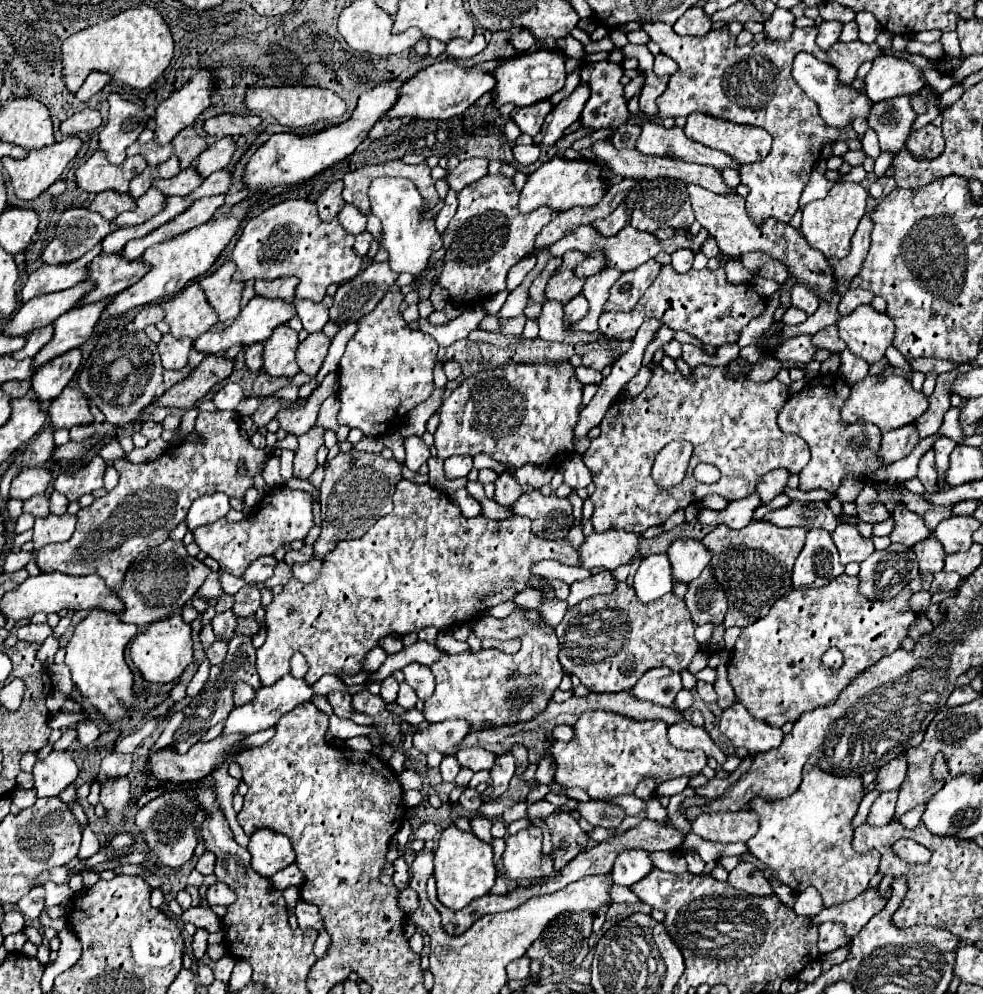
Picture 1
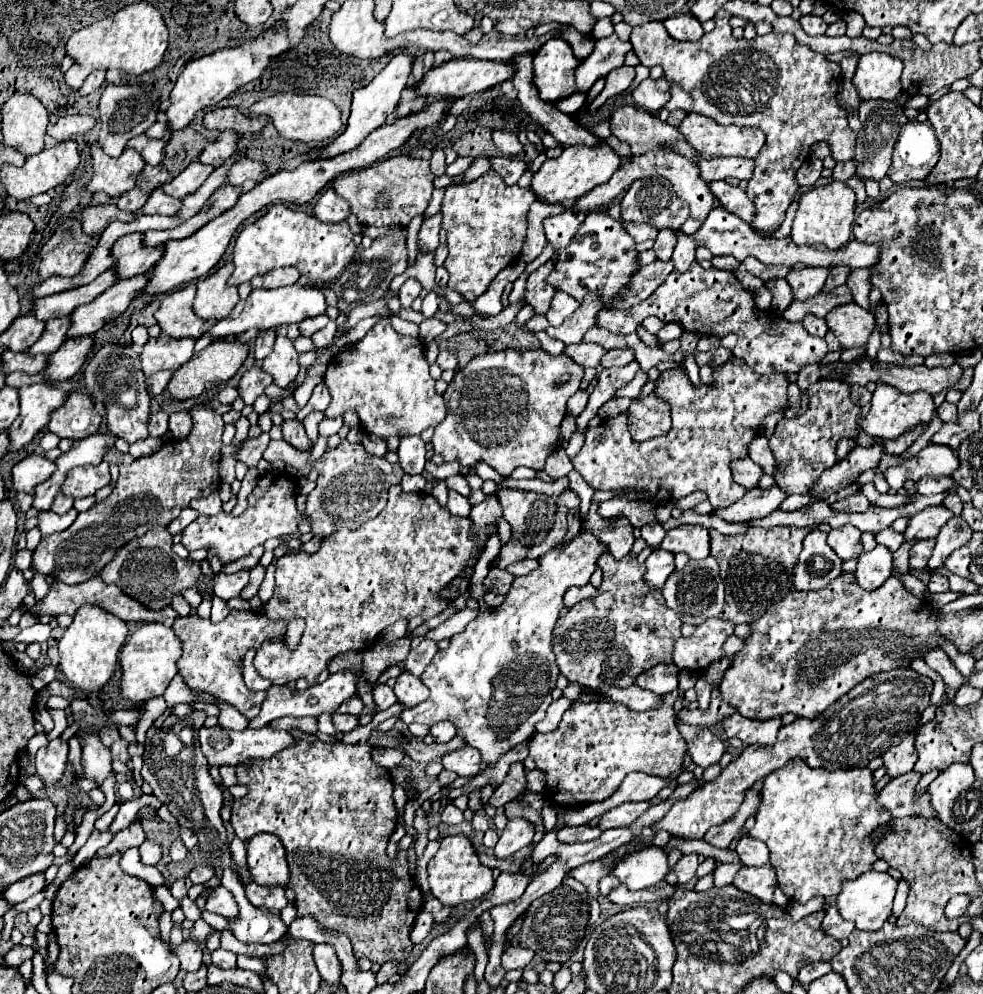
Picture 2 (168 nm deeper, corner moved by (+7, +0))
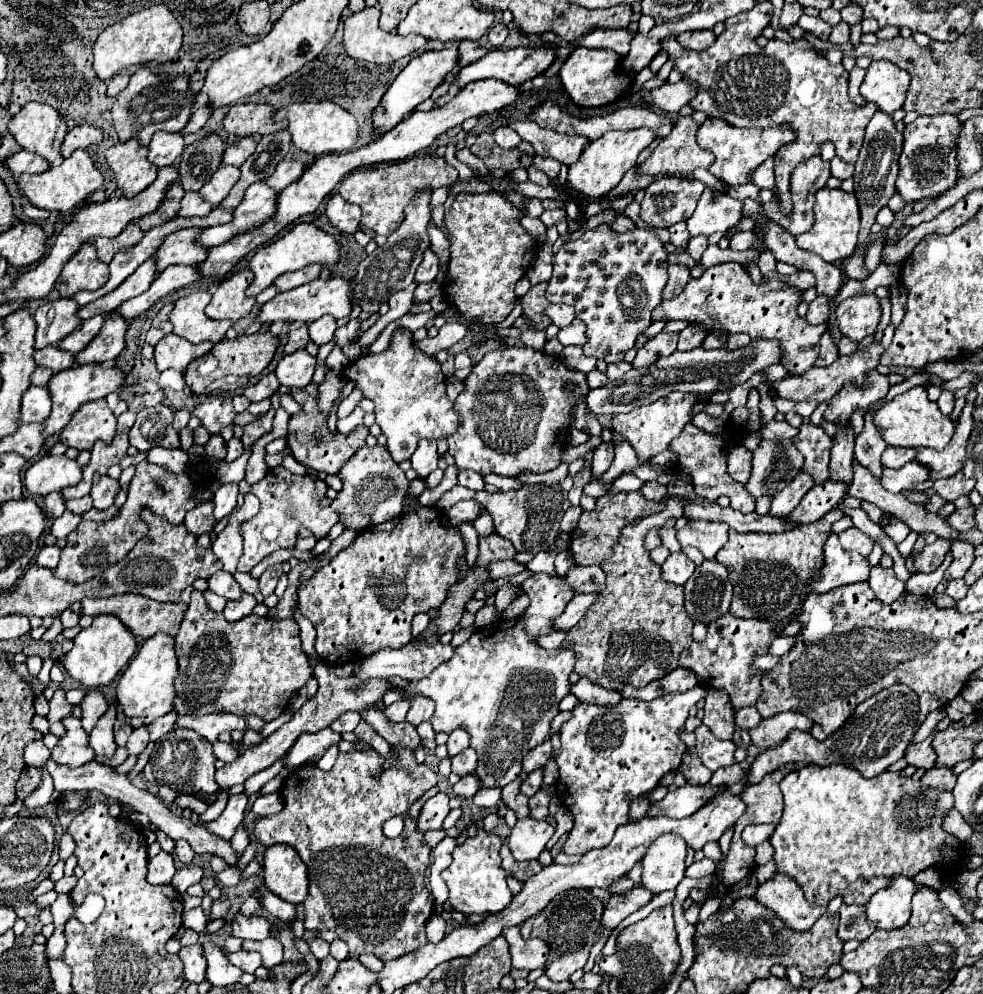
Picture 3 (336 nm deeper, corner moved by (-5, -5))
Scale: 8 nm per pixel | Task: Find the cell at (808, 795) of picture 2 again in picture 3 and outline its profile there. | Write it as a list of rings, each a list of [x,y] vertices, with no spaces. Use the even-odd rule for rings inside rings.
[[[807,765],[803,769],[791,771],[781,781],[781,793],[785,797],[783,817],[769,837],[769,843],[775,849],[773,859],[777,863],[777,869],[797,879],[797,883],[805,891],[807,901],[811,901],[813,905],[827,905],[837,895],[841,895],[843,901],[849,905],[863,905],[879,887],[885,887],[889,877],[915,877],[919,871],[937,865],[939,845],[959,845],[961,841],[943,831],[939,815],[931,817],[929,823],[923,827],[907,825],[909,817],[905,817],[903,809],[899,807],[899,803],[909,799],[909,793],[903,785],[905,777],[893,771],[883,771],[881,775],[871,779],[865,779],[855,769],[849,769],[845,765]],[[875,877],[879,877],[879,887],[873,881]]]

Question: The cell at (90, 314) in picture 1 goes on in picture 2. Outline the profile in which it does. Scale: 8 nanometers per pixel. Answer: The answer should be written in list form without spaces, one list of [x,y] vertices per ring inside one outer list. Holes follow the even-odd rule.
[[[149,274],[119,280],[119,284],[111,286],[103,296],[71,314],[71,332],[67,336],[85,336],[101,330],[107,322],[115,320],[129,308],[133,298],[147,286],[147,282]]]

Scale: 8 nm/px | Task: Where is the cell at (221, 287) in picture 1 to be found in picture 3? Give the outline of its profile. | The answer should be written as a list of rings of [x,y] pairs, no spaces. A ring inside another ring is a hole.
[[[249,269],[223,279],[217,291],[213,293],[211,303],[207,305],[205,315],[211,319],[229,319],[229,321],[247,317],[255,305],[255,299],[245,295],[245,289],[251,281],[253,273]]]

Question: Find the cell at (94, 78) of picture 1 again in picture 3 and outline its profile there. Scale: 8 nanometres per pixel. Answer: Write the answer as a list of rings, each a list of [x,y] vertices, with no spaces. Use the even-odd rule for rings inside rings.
[[[115,75],[111,81],[109,81],[109,85],[107,85],[107,95],[109,97],[115,97],[115,95],[119,95],[125,87],[127,87],[127,81],[129,81],[129,75]]]

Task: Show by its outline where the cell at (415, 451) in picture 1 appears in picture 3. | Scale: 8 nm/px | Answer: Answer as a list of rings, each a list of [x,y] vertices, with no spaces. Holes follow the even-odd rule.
[[[423,439],[423,441],[419,441],[415,453],[411,455],[413,469],[417,471],[417,475],[419,475],[421,479],[425,479],[425,477],[437,467],[437,459],[439,459],[437,443],[431,441],[431,439]]]

